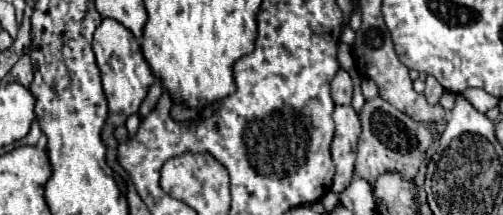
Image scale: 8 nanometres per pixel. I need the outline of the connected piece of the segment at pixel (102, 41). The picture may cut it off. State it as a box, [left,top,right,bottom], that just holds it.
[92,19,154,157]

